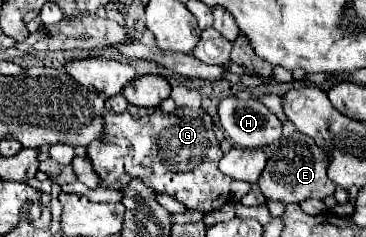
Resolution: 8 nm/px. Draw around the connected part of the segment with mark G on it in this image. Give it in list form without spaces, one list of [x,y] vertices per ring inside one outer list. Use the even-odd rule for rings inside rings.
[[[128,105],[120,115],[114,111],[104,115],[104,133],[102,141],[88,145],[88,157],[102,179],[102,187],[120,189],[138,177],[158,193],[168,193],[182,201],[188,209],[208,213],[228,203],[232,179],[218,171],[218,161],[224,153],[214,137],[210,115],[192,109],[164,113],[162,109]]]

